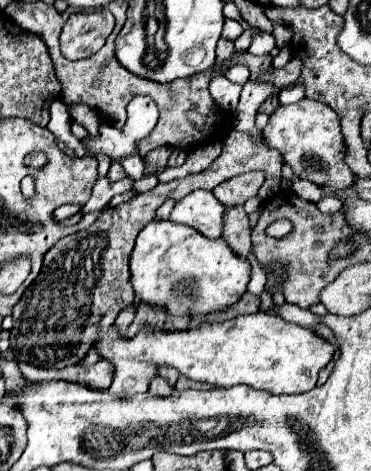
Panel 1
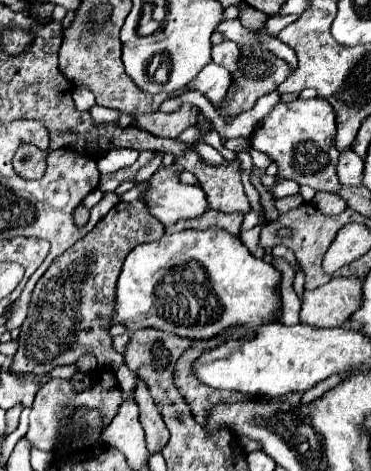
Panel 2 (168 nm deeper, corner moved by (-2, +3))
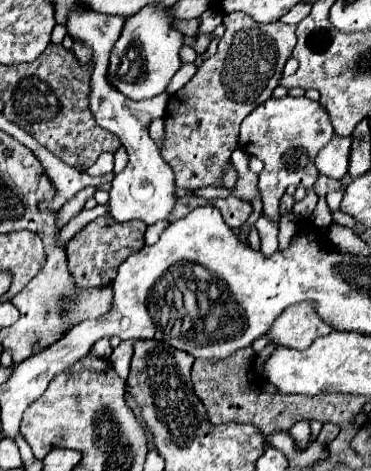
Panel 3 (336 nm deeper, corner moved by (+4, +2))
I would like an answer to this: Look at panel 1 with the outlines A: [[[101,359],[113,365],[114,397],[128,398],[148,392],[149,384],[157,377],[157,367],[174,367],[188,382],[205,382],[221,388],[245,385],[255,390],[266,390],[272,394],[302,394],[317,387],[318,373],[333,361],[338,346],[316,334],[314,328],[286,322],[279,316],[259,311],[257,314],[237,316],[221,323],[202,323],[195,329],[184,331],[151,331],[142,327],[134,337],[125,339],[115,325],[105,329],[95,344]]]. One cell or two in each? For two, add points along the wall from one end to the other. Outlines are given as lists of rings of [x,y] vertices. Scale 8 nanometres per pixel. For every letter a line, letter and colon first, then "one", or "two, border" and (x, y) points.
A: one

